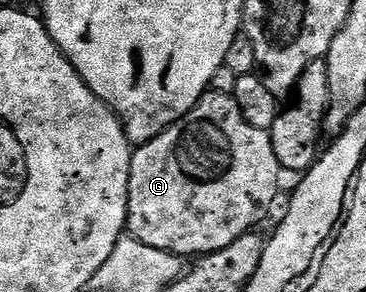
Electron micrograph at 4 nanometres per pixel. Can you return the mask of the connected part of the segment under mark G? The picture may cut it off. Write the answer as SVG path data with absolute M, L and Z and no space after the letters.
M213 89L202 95L199 102L195 104L192 111L189 111L182 119L175 121L163 133L159 133L151 141L140 144L133 151L131 165L129 166L129 192L127 193L127 231L132 238L138 239L143 245L149 245L151 249L161 249L172 255L182 257L200 257L210 255L213 251L222 251L231 245L236 239L243 235L248 235L254 230L257 218L261 215L261 210L272 201L277 195L277 178L282 178L283 172L277 163L275 151L269 140L269 132L251 125L246 121L234 101L232 94L222 93Z

